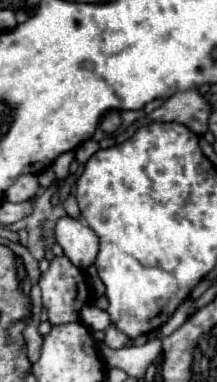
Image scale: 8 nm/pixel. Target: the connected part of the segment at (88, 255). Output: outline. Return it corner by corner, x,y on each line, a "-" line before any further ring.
63,217
55,225
55,239
63,247
65,257
81,271
87,271
99,253
99,237
73,217

